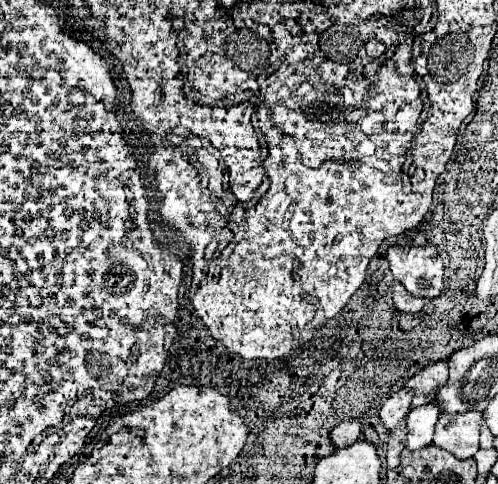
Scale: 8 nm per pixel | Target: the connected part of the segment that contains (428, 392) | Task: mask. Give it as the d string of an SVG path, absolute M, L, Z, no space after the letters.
M439 360L423 370L419 370L415 376L411 376L407 380L407 388L415 390L415 398L413 398L413 406L423 406L427 402L433 400L435 392L447 384L447 378L449 378L449 366L447 362Z

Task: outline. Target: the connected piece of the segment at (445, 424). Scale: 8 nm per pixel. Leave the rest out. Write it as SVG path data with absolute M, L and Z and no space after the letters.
M481 412L441 414L435 424L433 444L459 458L471 458L479 450Z

